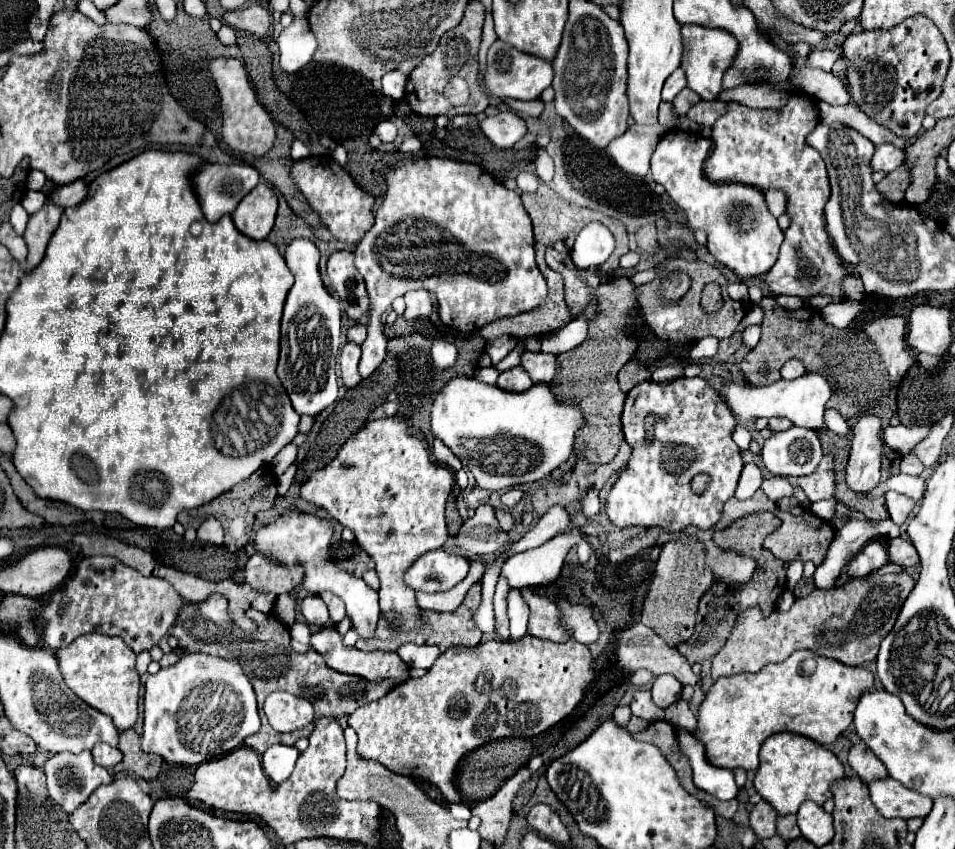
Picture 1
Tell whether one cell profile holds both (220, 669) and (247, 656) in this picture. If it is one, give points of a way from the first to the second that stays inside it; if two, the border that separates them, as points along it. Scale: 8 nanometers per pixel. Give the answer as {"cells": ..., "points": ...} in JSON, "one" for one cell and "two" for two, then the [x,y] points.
{"cells":"two","points":[[182,652],[198,651],[207,655],[219,656],[226,660],[238,661],[244,674],[252,682],[257,696],[259,712]]}

